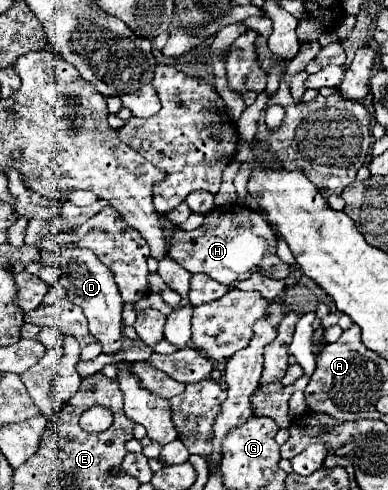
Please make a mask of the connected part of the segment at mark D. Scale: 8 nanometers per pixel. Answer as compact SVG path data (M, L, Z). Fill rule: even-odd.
M68 248L64 252L54 253L56 266L60 266L62 276L60 284L66 288L68 300L76 306L82 308L90 334L102 344L104 354L116 354L122 350L122 296L118 292L118 286L110 274L110 270L90 252L90 250L80 250L80 248Z

